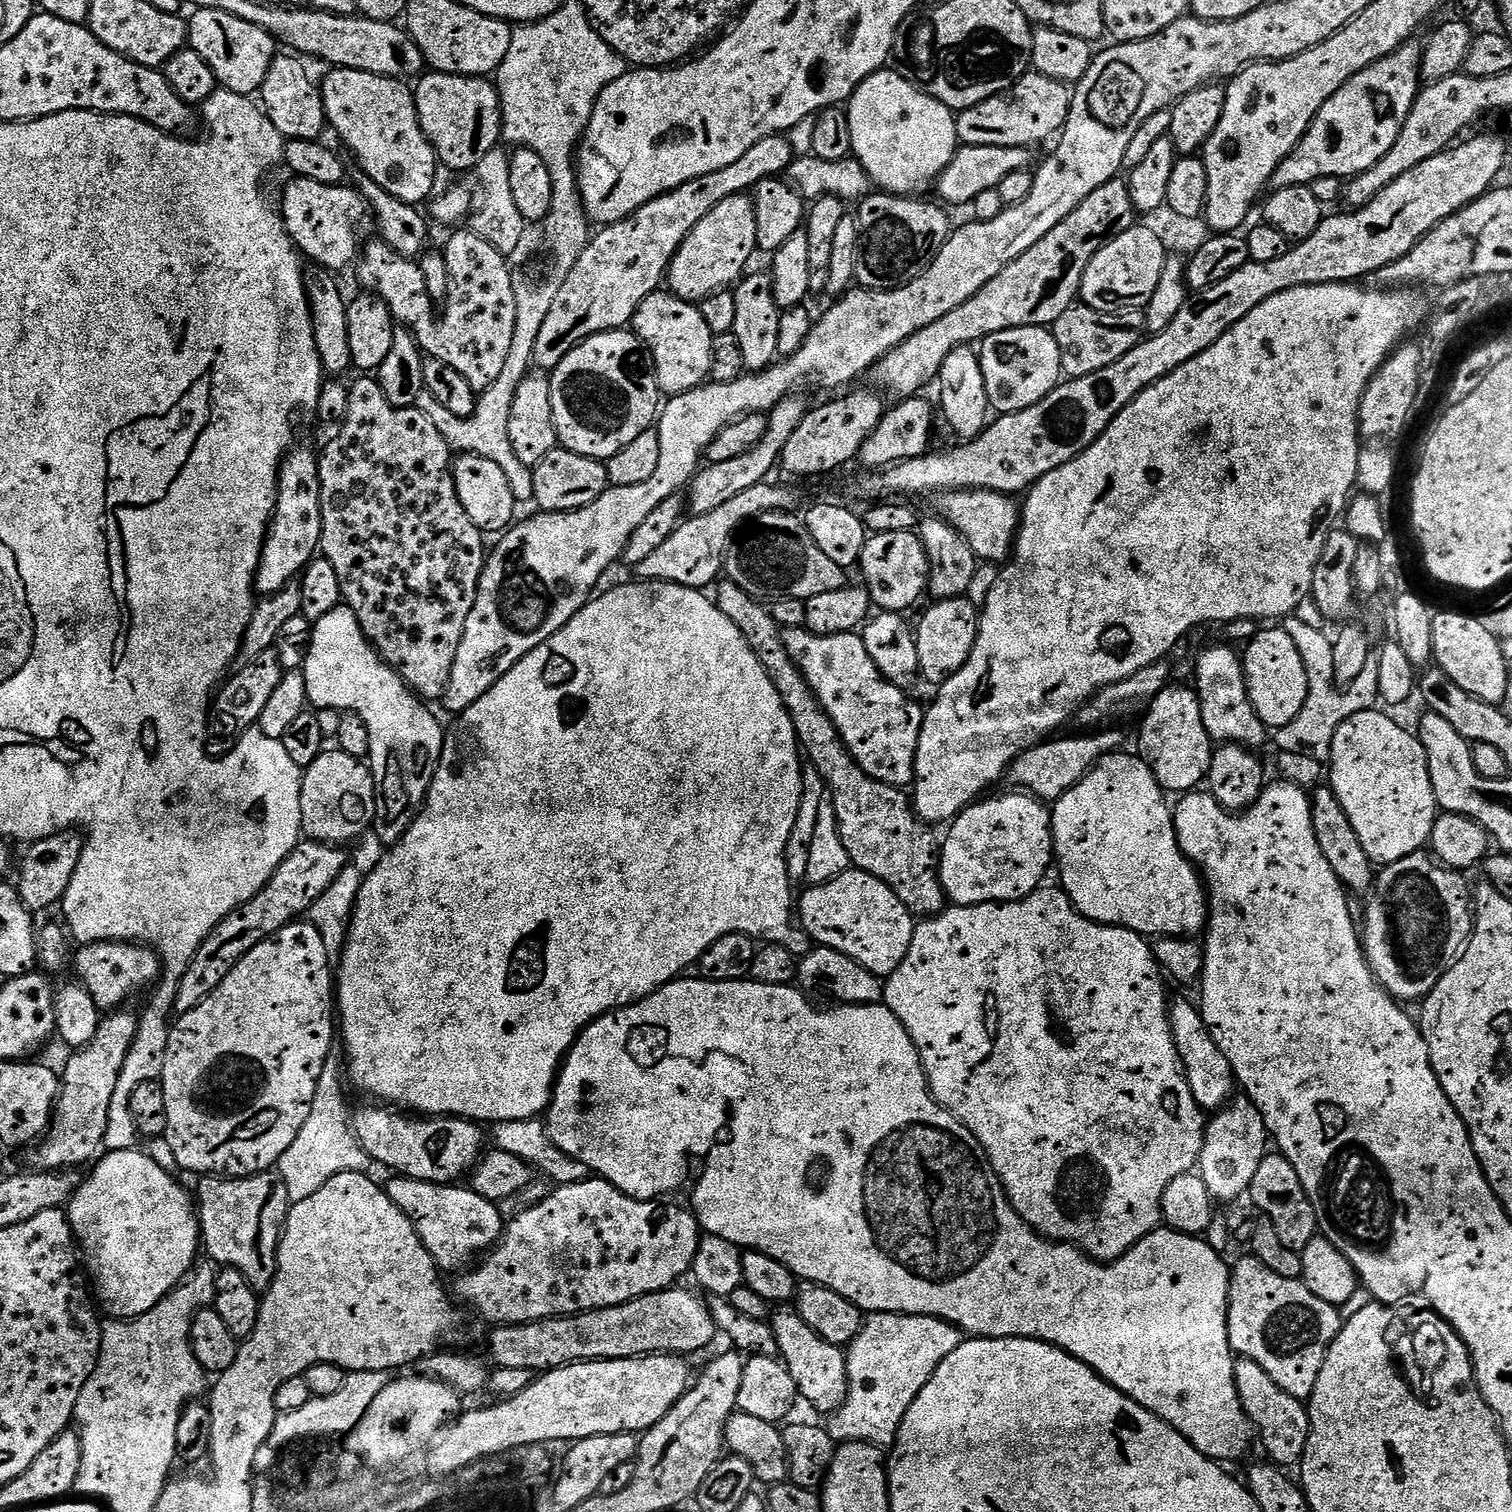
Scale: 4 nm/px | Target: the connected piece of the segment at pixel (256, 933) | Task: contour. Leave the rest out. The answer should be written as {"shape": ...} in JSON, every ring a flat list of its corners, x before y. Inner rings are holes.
{"shape":[[305,839,296,845,295,850,278,866,269,882,250,902,234,911,221,922,202,942,194,954,190,966,179,976,180,985,176,995,175,1011,183,1014,194,1010,230,974,230,970,258,942,270,938,287,924,303,917,308,909,330,890,330,886,349,867,350,860,343,847,335,844,319,844,316,840]]}

